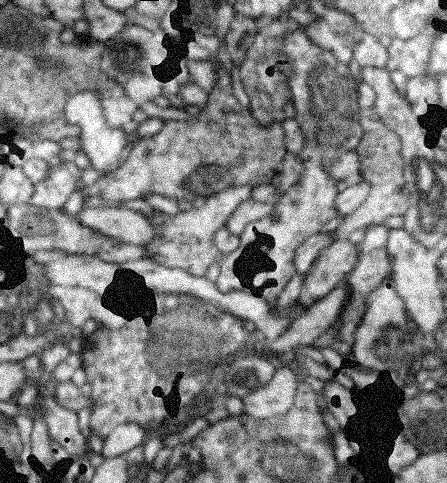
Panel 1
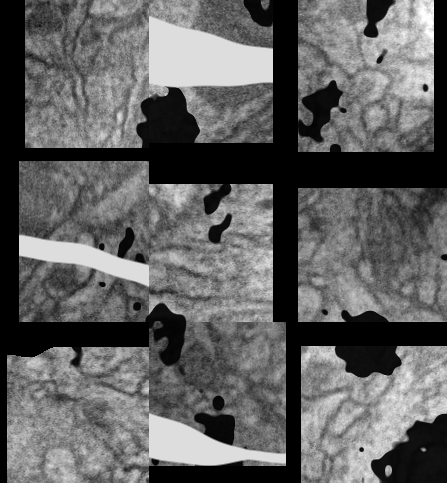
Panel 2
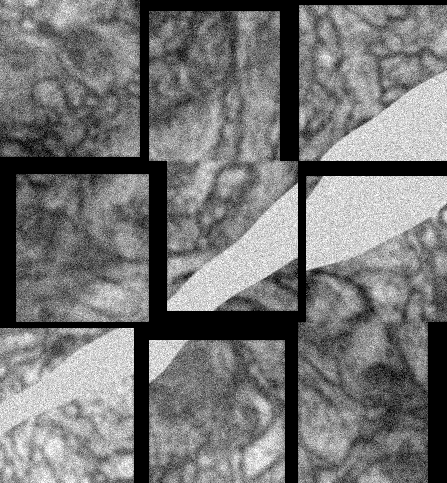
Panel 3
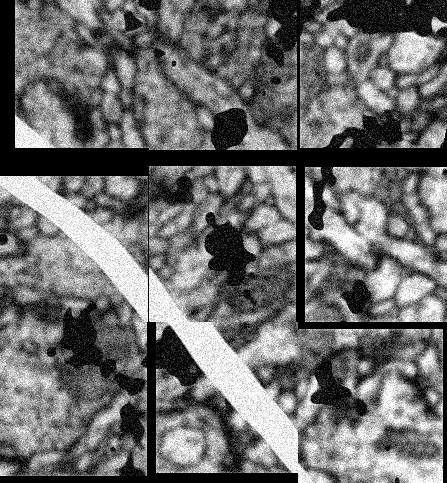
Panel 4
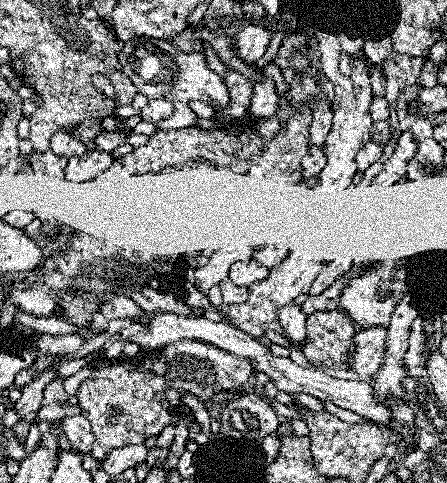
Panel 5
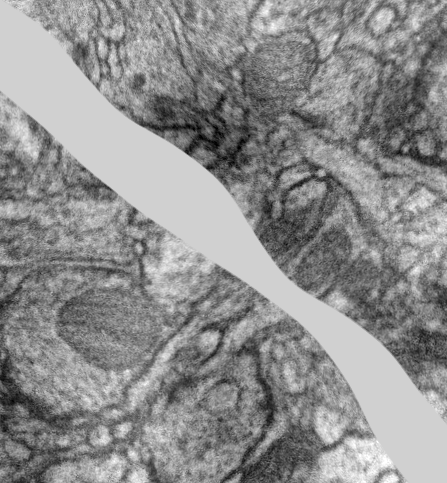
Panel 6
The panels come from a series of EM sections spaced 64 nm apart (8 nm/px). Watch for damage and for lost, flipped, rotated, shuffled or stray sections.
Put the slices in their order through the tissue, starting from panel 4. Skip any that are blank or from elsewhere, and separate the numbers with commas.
4, 6, 2, 1, 3, 5

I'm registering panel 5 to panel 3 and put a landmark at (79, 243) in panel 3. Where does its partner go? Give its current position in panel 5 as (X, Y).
(95, 257)

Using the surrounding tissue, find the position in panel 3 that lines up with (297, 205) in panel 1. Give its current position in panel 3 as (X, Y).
(269, 161)

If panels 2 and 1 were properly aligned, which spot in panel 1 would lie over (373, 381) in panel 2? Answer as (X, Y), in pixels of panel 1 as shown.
(276, 179)

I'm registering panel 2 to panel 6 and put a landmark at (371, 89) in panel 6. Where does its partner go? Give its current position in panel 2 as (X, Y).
(373, 212)

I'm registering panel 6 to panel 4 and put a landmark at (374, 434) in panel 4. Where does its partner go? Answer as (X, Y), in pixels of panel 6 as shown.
(410, 341)

